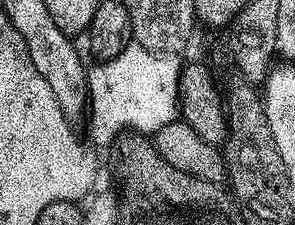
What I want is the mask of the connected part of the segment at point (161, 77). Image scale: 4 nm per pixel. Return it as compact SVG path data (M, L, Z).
M132 41L124 51L117 53L117 57L111 60L115 65L109 69L109 75L111 79L115 77L123 85L123 97L135 97L135 107L145 107L145 127L141 128L140 134L151 137L165 125L176 122L181 70L181 63L178 63L180 60L176 56L154 55Z

